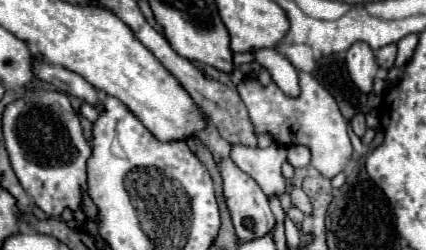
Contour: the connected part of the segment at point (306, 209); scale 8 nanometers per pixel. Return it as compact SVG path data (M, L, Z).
M293 186L293 188L289 190L289 196L291 196L291 202L293 202L303 214L309 214L309 212L311 212L311 202L309 202L309 198L305 196L305 192L303 192L301 188Z

